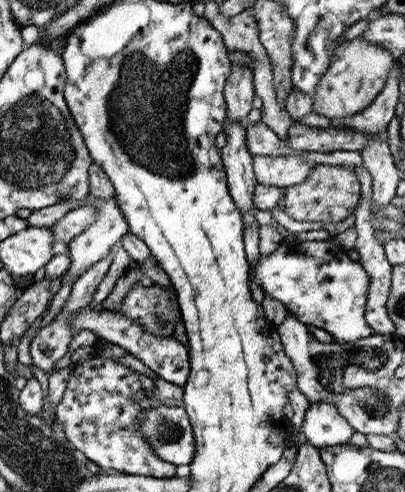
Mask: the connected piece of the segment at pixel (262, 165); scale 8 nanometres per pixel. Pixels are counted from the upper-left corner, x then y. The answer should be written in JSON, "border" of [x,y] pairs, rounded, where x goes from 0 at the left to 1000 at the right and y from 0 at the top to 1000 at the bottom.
{"border":[[[627,315],[627,346],[635,350],[637,374],[711,382],[743,374],[765,346],[785,333],[736,317],[649,317]]]}

